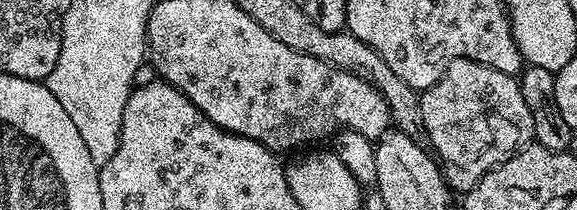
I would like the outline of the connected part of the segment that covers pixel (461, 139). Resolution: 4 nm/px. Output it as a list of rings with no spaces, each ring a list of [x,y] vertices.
[[[467,58],[452,60],[447,70],[430,88],[420,93],[421,127],[424,139],[429,139],[428,147],[454,193],[464,194],[514,152],[526,147],[533,140],[533,119],[527,102],[523,102],[518,77],[508,76],[486,64],[480,64]]]

